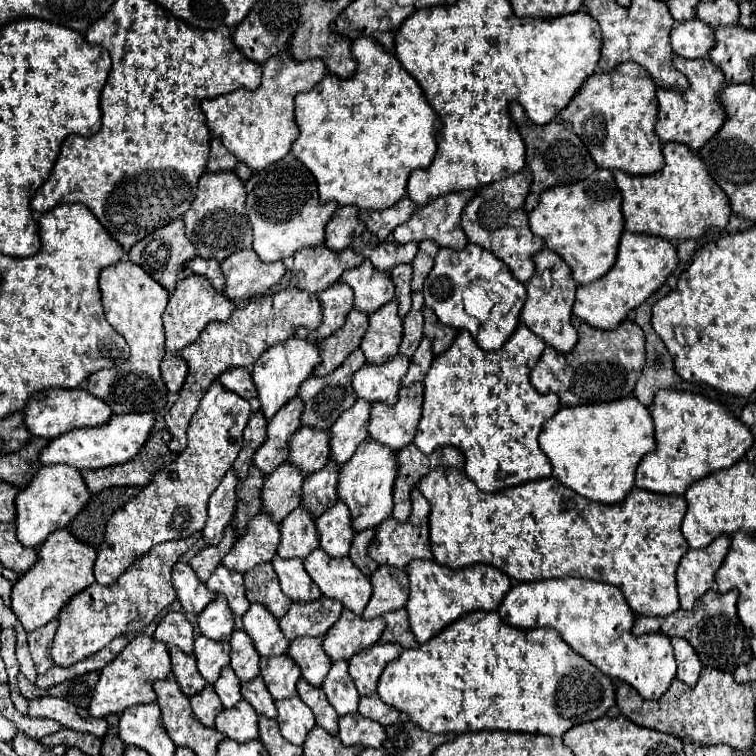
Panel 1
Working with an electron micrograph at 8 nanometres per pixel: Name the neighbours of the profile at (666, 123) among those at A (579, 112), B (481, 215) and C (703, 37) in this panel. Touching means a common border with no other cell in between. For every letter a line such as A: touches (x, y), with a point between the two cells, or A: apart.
A: touches (657, 116)
B: apart
C: touches (690, 58)

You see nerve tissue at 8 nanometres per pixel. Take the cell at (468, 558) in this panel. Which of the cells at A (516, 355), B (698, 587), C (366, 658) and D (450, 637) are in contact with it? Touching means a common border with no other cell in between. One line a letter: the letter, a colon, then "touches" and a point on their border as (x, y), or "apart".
A: touches (501, 488)
B: touches (675, 578)
C: apart
D: apart

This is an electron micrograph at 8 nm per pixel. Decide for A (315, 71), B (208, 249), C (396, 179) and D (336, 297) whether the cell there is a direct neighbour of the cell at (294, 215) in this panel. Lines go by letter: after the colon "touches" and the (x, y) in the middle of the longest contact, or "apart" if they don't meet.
A: touches (273, 162)
B: touches (246, 214)
C: touches (314, 180)
D: apart

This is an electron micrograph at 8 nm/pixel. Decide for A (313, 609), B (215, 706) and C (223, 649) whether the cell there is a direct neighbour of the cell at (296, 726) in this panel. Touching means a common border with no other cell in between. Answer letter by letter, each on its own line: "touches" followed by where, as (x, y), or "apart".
A: apart
B: apart
C: apart

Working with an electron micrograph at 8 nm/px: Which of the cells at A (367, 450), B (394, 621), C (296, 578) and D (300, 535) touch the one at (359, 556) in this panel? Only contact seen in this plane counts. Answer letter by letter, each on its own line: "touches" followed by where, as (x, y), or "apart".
A: touches (364, 530)
B: apart
C: apart
D: apart

